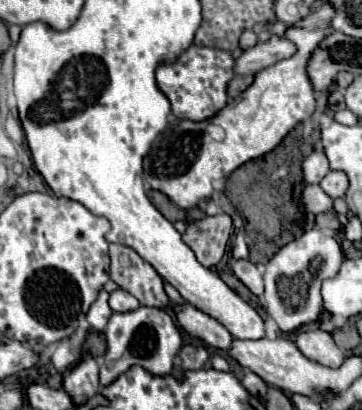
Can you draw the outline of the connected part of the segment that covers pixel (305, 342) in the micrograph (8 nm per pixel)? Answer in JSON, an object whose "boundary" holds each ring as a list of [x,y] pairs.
{"boundary":[[[322,329],[298,331],[294,343],[302,351],[302,355],[326,367],[340,367],[344,361],[344,351],[334,343],[332,333],[326,333]]]}

